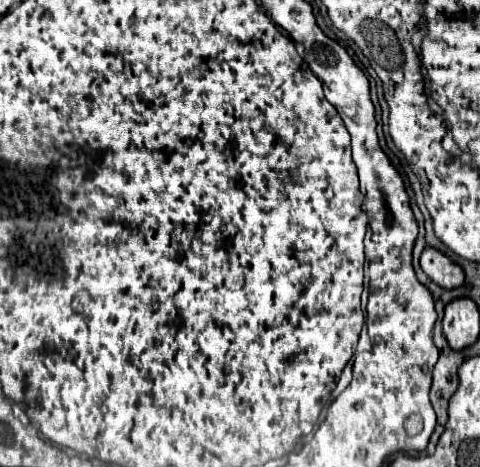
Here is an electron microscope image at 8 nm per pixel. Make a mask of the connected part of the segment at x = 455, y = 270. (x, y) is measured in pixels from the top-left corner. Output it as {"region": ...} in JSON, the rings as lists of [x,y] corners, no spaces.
{"region":[[[432,246],[424,248],[420,256],[420,266],[428,274],[430,280],[434,280],[438,286],[446,290],[458,288],[464,282],[464,270],[456,262],[452,262],[446,254],[438,252]]]}

